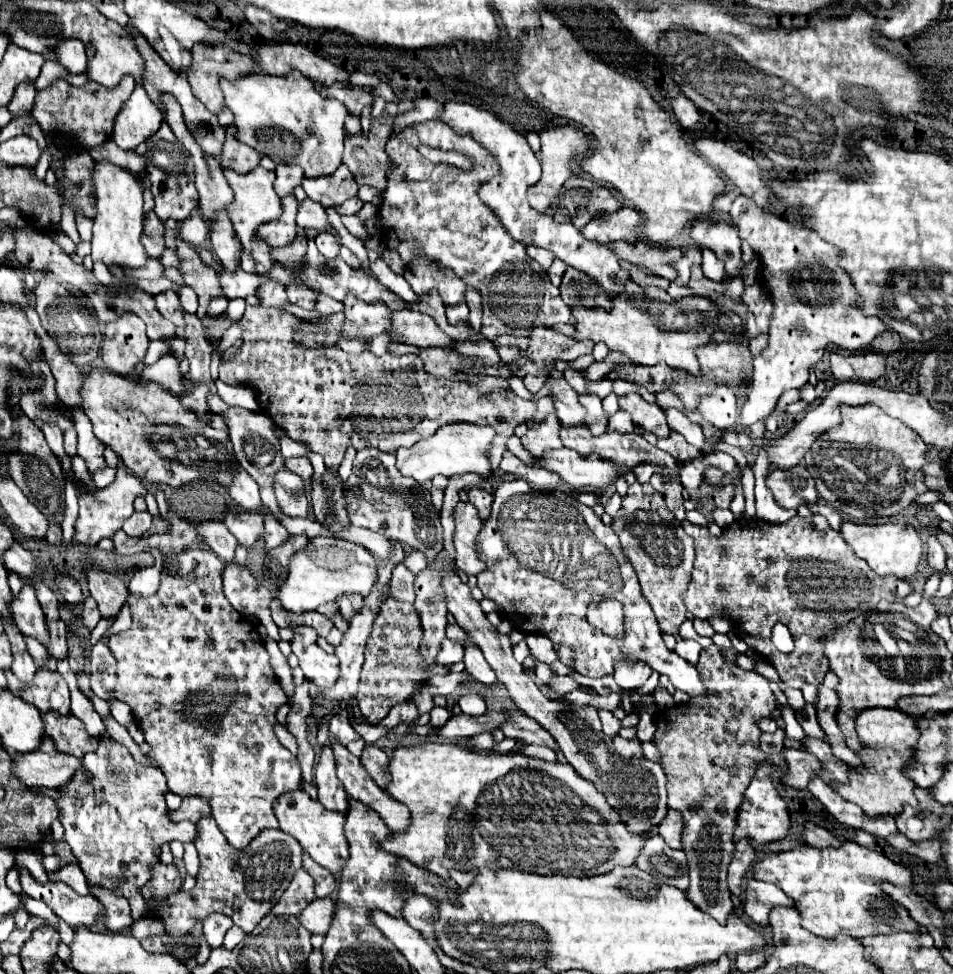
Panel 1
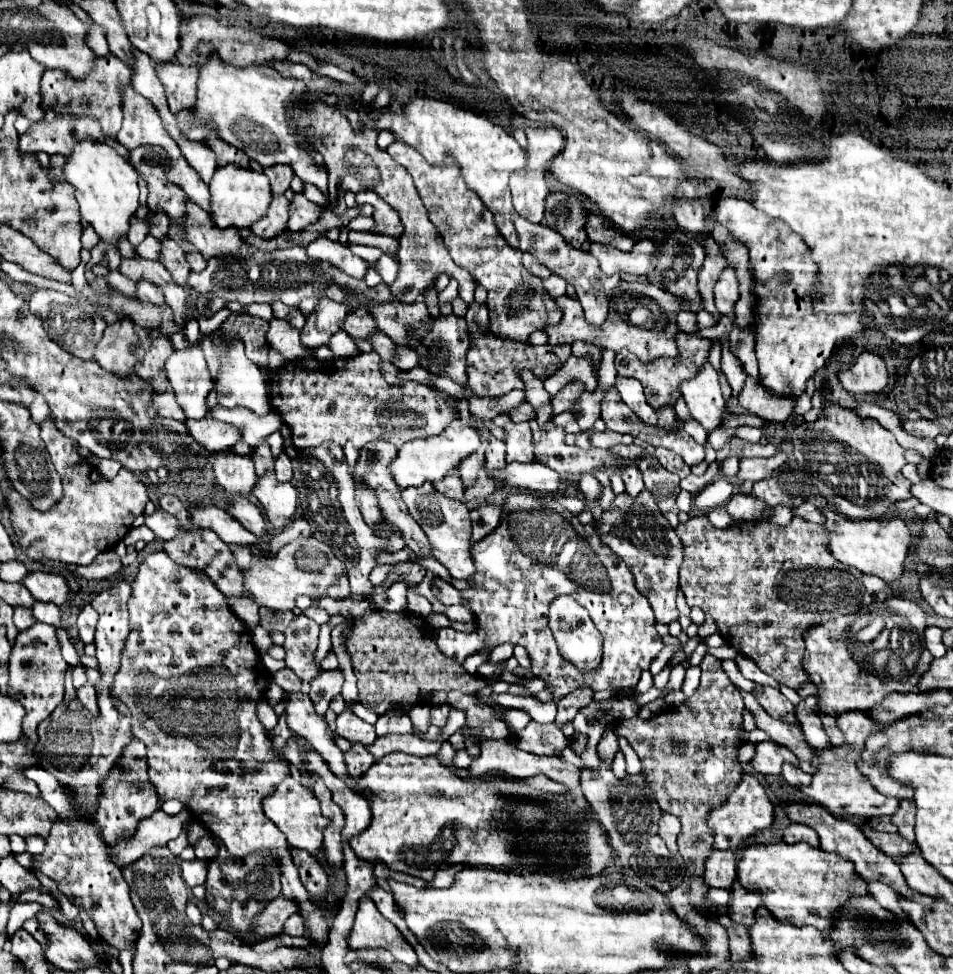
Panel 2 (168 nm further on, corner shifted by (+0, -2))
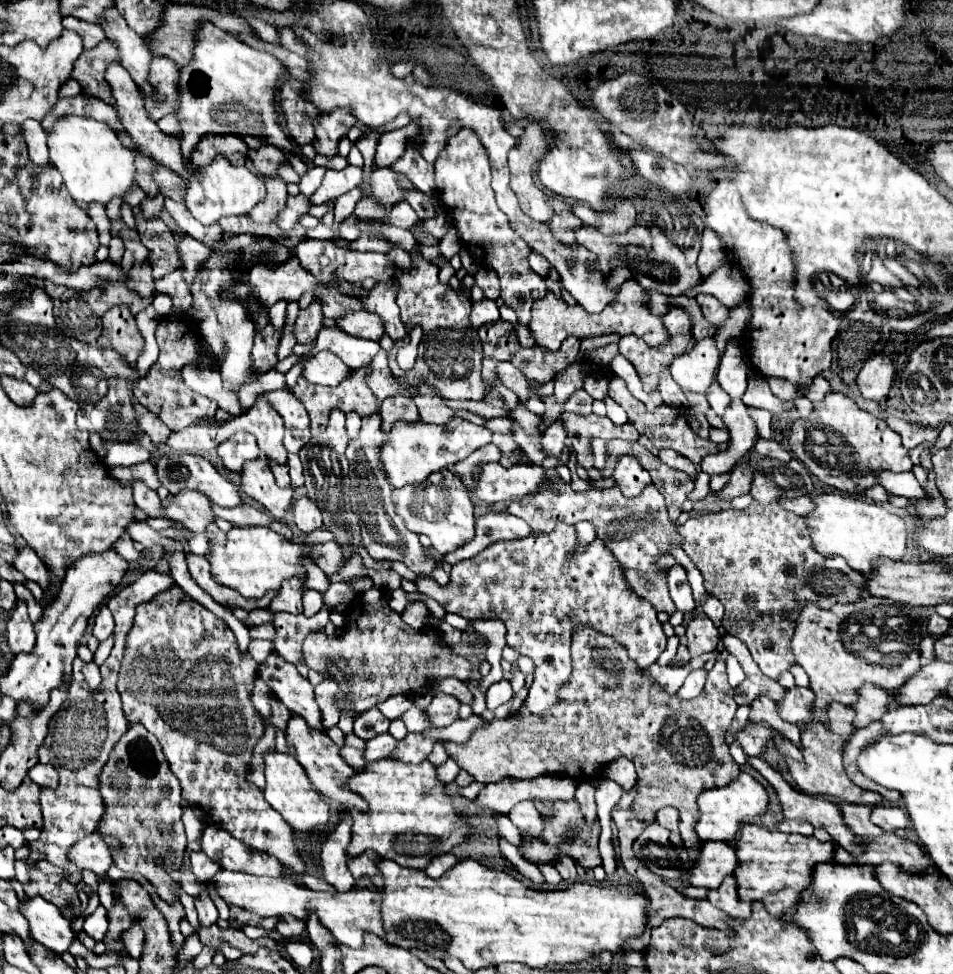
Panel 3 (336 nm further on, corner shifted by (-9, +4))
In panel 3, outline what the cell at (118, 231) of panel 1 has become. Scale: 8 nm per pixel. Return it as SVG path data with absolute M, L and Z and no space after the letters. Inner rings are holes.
M80 116L60 118L48 134L48 148L50 162L62 172L68 192L74 200L78 198L78 202L106 206L112 198L122 198L134 186L134 150L126 148L118 134L102 122Z

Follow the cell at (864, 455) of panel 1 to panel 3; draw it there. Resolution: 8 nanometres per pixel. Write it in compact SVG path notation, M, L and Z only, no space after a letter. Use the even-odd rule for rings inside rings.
M830 392L822 402L816 402L806 420L794 420L790 448L816 478L848 496L864 496L866 490L876 484L874 474L882 470L912 470L910 452L904 448L900 434L890 430L884 420L860 410L848 396L836 392Z

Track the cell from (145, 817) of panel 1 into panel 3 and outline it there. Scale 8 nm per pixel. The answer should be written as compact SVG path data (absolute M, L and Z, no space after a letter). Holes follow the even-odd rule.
M36 764L34 768L30 768L28 776L40 784L42 788L50 788L50 790L56 790L58 788L58 772L50 766L50 764Z

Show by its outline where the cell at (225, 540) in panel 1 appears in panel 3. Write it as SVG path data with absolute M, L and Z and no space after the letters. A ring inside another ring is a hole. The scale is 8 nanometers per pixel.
M134 482L132 488L134 488L134 502L136 502L138 510L146 512L150 518L164 518L162 516L162 500L158 498L158 494L154 490L150 490L142 482Z

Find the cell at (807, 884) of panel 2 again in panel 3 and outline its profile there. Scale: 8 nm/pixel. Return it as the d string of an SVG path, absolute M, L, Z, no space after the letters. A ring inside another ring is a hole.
M746 824L736 842L736 856L740 862L738 872L734 872L738 880L738 896L748 902L764 902L766 910L778 918L802 904L802 892L806 892L812 884L814 866L830 862L834 846L832 842L820 842L814 836L804 838L800 834L782 834Z

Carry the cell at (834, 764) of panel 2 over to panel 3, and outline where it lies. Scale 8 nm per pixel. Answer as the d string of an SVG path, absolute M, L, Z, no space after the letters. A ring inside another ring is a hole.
M814 722L810 728L804 728L802 744L804 744L804 750L802 750L804 762L794 762L794 760L786 758L790 774L796 782L796 786L800 788L800 792L810 794L810 796L826 794L826 796L832 796L838 802L866 804L866 806L878 806L878 804L884 802L884 798L878 792L862 790L854 782L850 782L850 778L846 774L846 768L842 764L842 748L846 746L846 738L836 736L832 730L824 728L820 722Z

